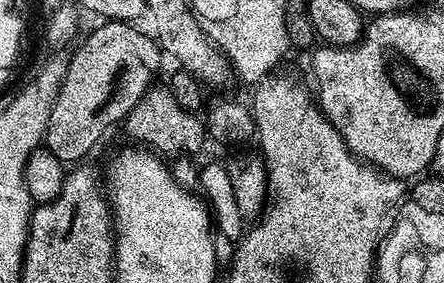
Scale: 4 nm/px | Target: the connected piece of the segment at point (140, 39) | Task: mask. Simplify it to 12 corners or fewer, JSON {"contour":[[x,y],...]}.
{"contour":[[104,21],[68,59],[44,143],[76,165],[153,86],[162,48]]}

